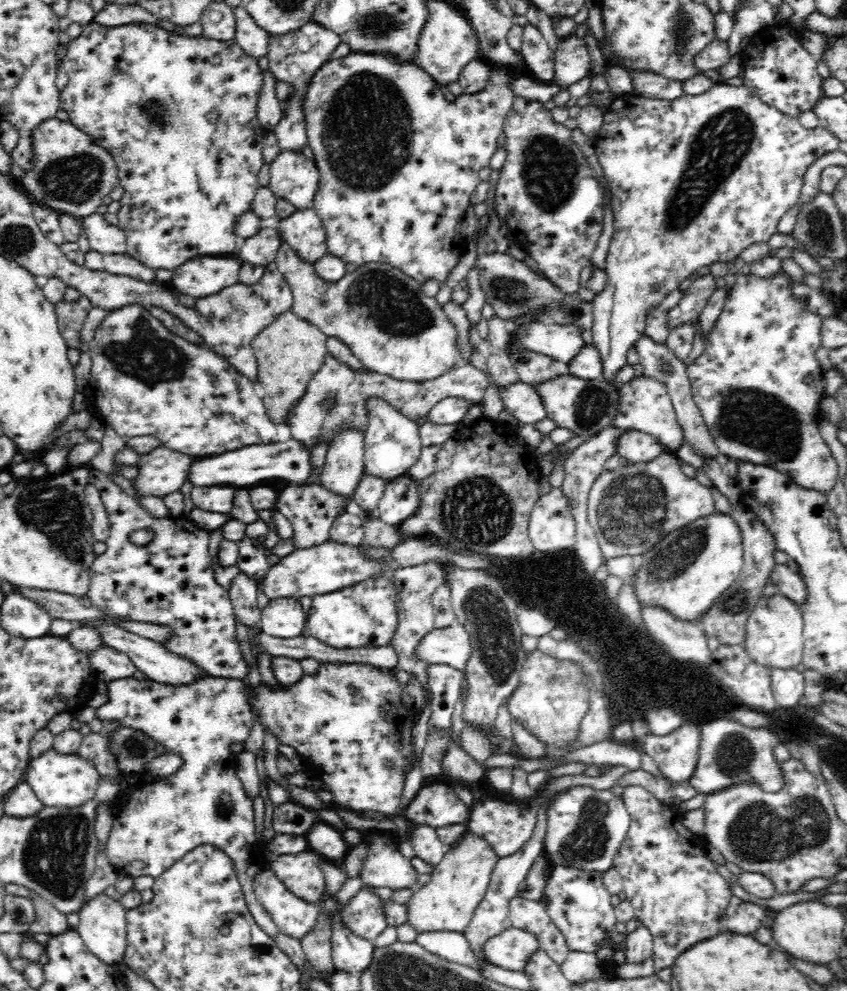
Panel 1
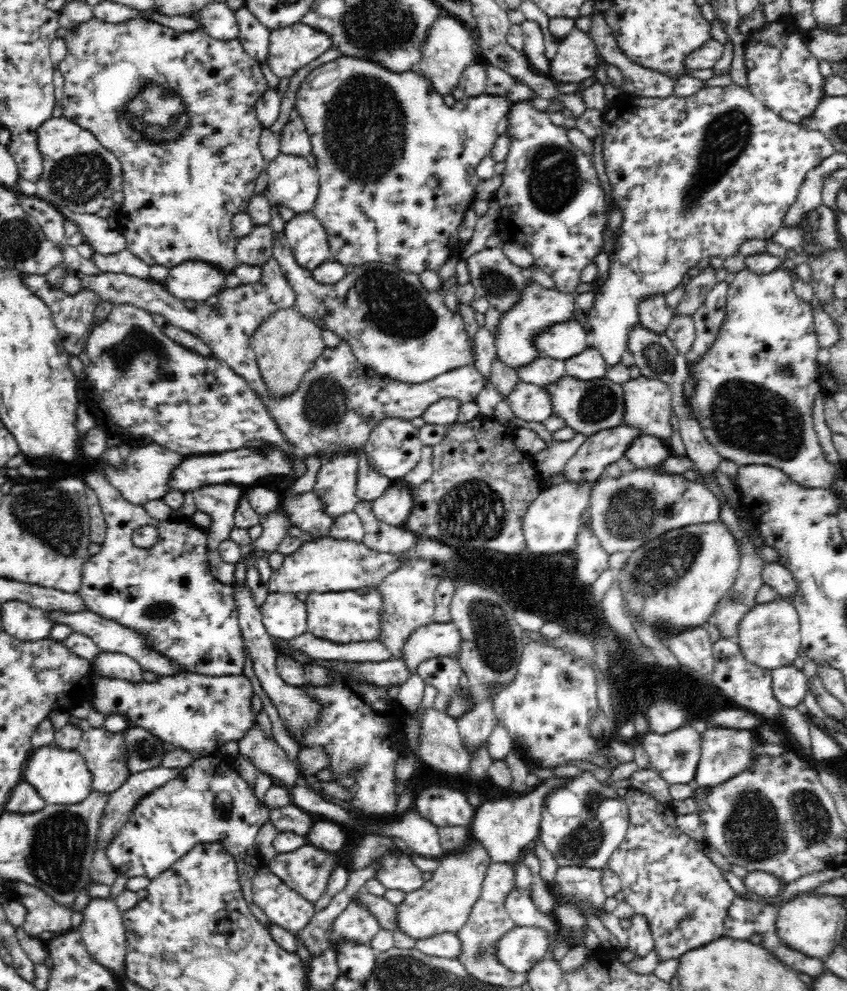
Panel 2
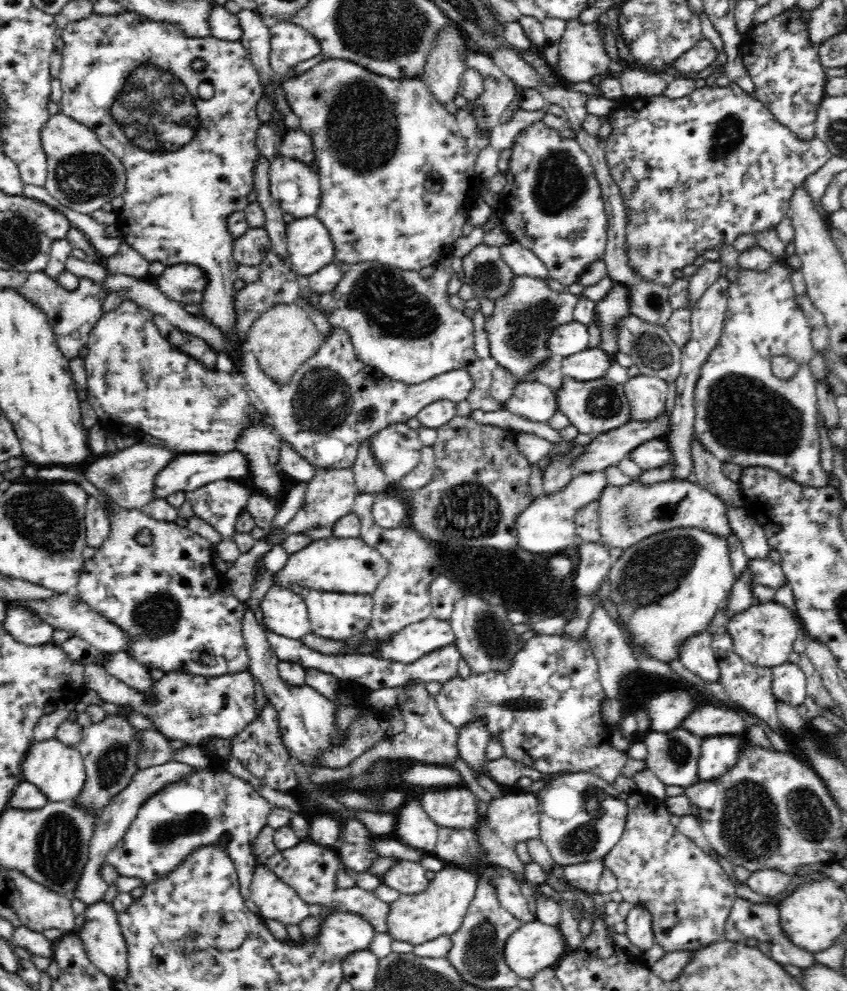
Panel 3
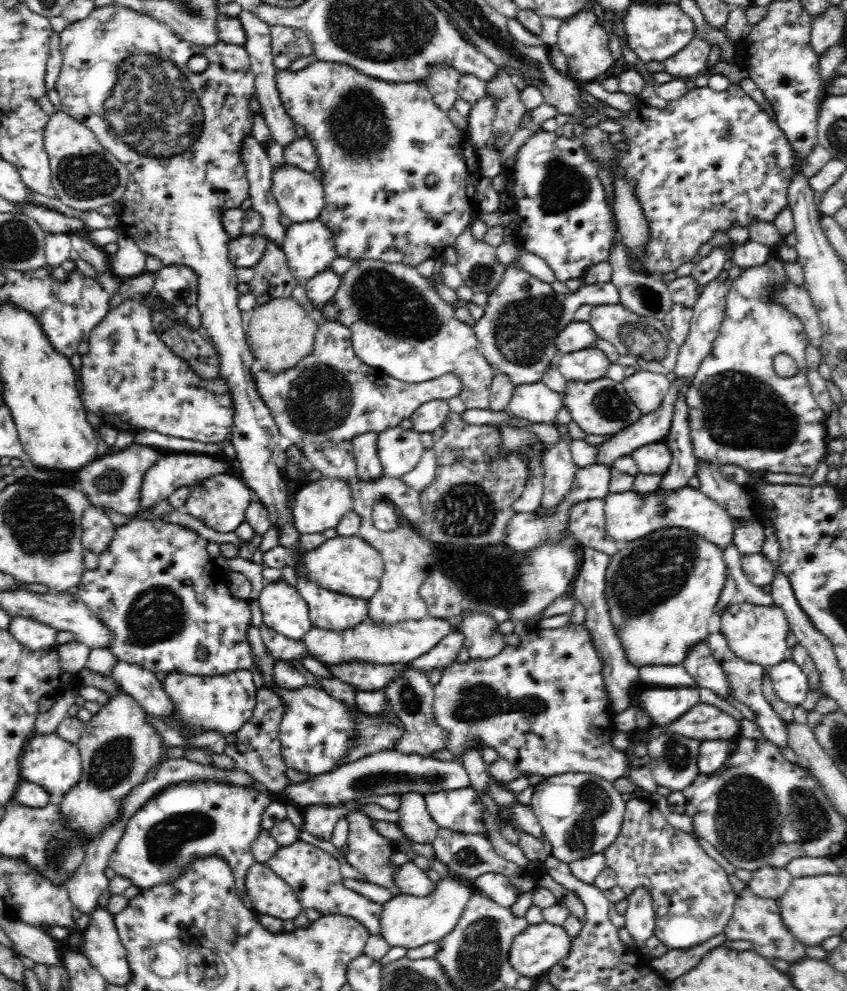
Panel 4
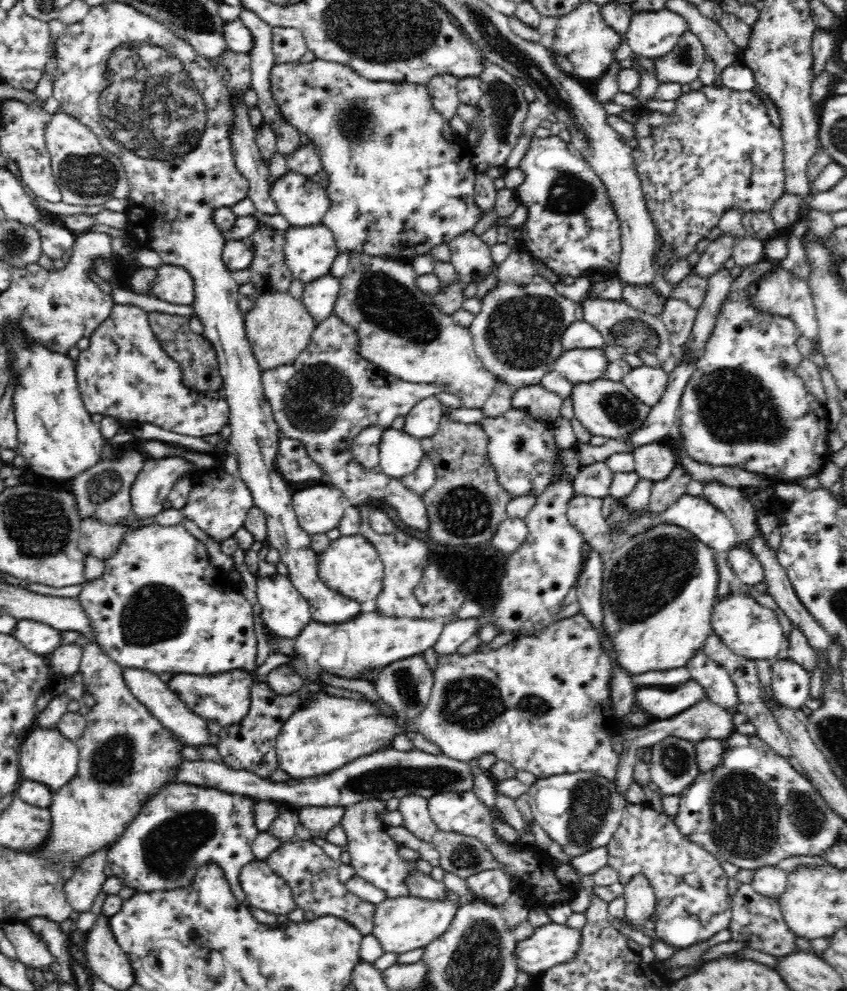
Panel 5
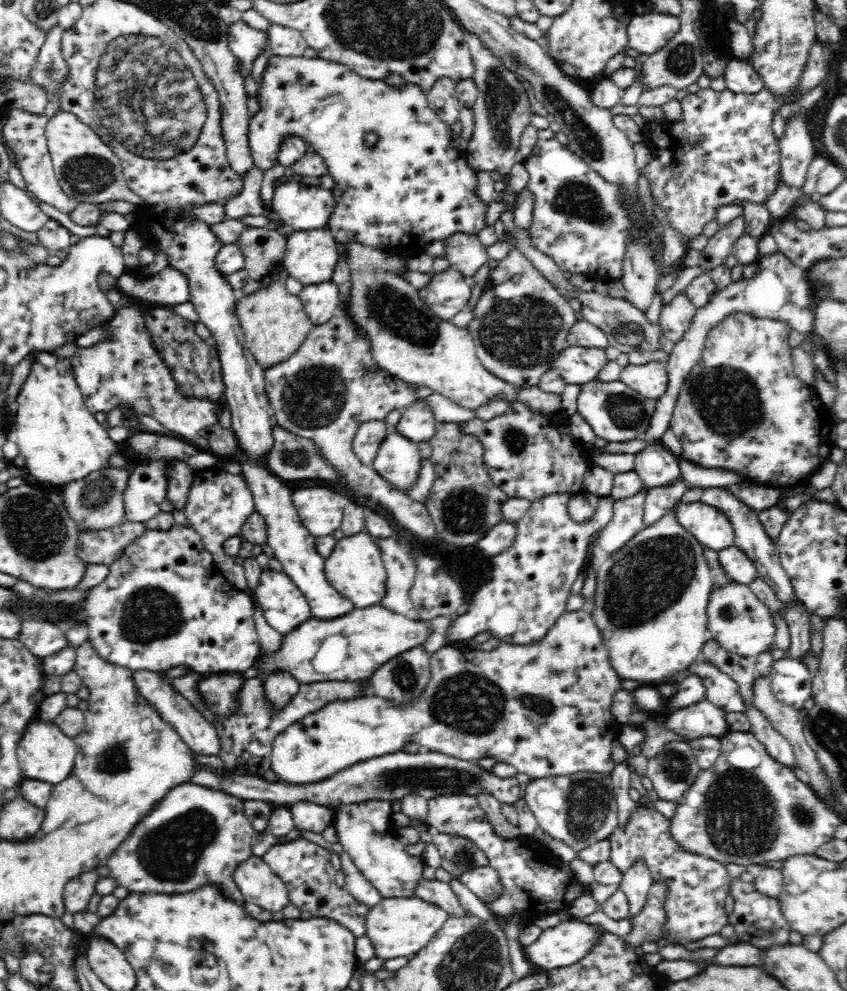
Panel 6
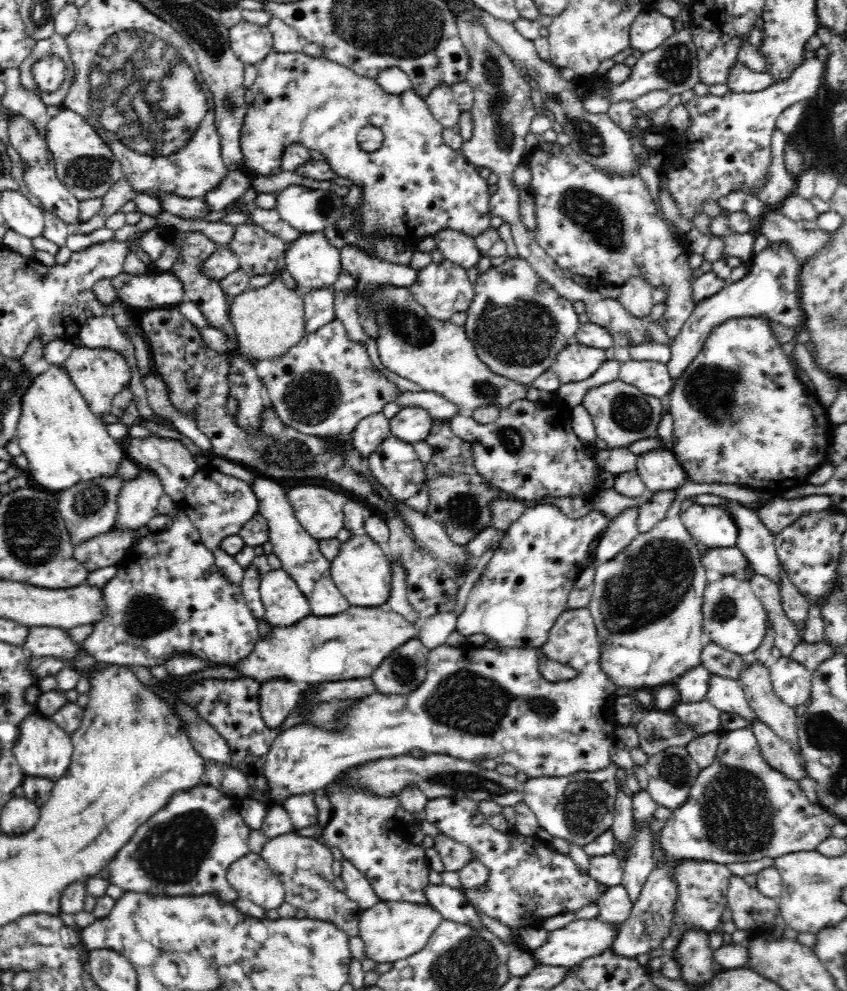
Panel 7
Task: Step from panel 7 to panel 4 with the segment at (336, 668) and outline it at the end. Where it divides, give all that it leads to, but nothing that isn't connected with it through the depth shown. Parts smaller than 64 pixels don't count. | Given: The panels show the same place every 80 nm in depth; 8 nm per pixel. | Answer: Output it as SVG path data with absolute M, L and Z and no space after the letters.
M427 617L419 620L393 624L392 626L365 622L347 631L330 631L312 627L302 638L309 654L323 665L346 662L346 660L367 660L374 664L406 664L434 648L444 637L451 634L453 620Z

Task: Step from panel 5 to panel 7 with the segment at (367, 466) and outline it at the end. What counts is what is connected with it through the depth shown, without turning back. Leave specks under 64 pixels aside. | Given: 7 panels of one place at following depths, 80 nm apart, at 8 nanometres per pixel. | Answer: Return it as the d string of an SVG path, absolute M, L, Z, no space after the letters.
M374 414L360 421L355 428L350 440L352 446L362 459L368 460L369 456L391 435L390 421L384 414Z

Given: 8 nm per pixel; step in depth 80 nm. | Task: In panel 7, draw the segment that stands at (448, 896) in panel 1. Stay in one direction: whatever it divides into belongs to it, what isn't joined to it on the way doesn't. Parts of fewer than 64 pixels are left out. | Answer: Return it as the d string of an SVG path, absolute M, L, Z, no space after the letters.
M380 901L372 908L363 909L359 920L359 936L366 945L368 959L377 963L396 963L408 959L421 949L424 949L429 942L432 933L445 918L439 910L432 905L418 904L417 902Z

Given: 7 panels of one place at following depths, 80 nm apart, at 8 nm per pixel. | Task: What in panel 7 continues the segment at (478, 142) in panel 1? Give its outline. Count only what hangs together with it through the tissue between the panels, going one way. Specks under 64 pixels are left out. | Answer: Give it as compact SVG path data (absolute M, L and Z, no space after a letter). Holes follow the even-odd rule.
M274 50L270 51L264 60L258 62L257 69L258 74L256 80L251 86L252 98L254 102L248 107L244 124L242 127L242 134L240 134L240 146L244 157L244 169L256 172L258 175L270 176L271 174L280 174L281 172L281 160L282 152L288 144L298 144L305 146L306 148L312 148L312 150L318 150L323 155L324 160L328 163L328 166L336 173L336 176L340 178L346 178L350 180L351 189L358 187L360 189L360 200L356 206L351 206L348 200L344 202L344 208L340 212L340 217L336 220L334 228L336 232L343 234L348 232L354 227L360 229L360 235L366 240L375 239L376 237L398 237L403 240L406 245L410 246L412 250L416 249L416 244L427 236L437 235L443 230L453 230L462 232L472 237L478 236L480 232L484 232L486 228L490 228L490 193L488 193L489 184L486 181L485 176L482 175L480 169L474 165L468 163L468 161L461 157L460 152L456 151L450 146L446 145L444 139L443 126L433 117L432 112L427 107L427 102L422 98L413 88L401 92L400 94L390 94L386 92L379 84L376 79L371 79L365 76L356 74L353 70L345 67L343 64L338 64L336 61L328 60L322 56L313 57L304 54L303 52L297 53L281 53ZM364 126L376 126L380 128L384 133L383 146L379 151L367 152L360 147L357 136Z

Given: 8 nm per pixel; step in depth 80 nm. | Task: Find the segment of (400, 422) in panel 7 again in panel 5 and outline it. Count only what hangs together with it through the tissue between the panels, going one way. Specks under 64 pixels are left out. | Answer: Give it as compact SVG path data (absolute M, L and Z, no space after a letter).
M435 396L424 398L406 416L403 430L418 439L434 436L440 428L440 420L445 414L446 409L438 398Z

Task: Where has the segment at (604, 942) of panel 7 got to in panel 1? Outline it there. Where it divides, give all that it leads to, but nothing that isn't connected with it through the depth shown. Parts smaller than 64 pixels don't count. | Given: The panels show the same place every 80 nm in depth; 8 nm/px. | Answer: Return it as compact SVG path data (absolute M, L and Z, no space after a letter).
M516 926L492 936L482 945L482 960L487 964L521 973L530 956L539 950L536 935Z

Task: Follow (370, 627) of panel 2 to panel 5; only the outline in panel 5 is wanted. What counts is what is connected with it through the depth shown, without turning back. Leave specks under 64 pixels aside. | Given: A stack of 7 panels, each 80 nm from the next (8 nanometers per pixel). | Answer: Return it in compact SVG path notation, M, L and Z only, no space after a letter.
M107 1L100 6L91 7L88 14L80 20L80 22L69 24L64 27L64 30L60 32L55 42L55 52L57 52L57 66L58 70L55 73L53 80L53 96L61 104L61 110L72 116L76 117L80 123L85 124L88 128L91 128L92 132L99 138L99 142L102 147L112 154L118 156L122 161L124 170L127 174L127 181L130 187L128 192L128 206L123 212L126 215L125 231L126 235L129 235L131 240L136 243L138 249L147 248L148 250L156 251L161 258L161 262L164 265L181 266L185 268L189 275L193 278L195 299L193 302L194 312L203 324L203 336L212 344L213 350L217 353L217 362L219 363L219 374L223 381L222 395L226 397L226 403L230 408L229 414L229 426L231 428L231 436L229 439L229 449L233 450L238 459L238 477L247 485L251 490L253 496L253 503L264 511L267 520L267 540L271 548L276 549L279 552L281 561L288 566L289 579L292 584L297 588L297 591L306 599L306 602L311 608L311 620L316 623L322 624L340 624L348 622L348 620L354 620L362 614L362 607L360 602L352 598L348 598L343 594L337 593L335 590L328 588L320 581L318 577L318 563L316 563L316 552L310 548L310 535L300 527L294 507L292 506L293 493L288 490L288 482L278 473L276 467L276 457L279 449L280 442L280 430L277 422L274 420L273 413L269 403L264 398L264 392L262 391L262 371L259 368L258 362L255 360L255 355L252 351L252 346L248 341L245 332L244 313L240 311L238 307L238 301L240 293L238 292L239 284L234 280L233 271L227 267L227 264L223 259L223 248L227 243L225 235L216 226L213 221L213 214L217 208L220 207L232 207L236 203L244 200L249 193L249 184L244 175L236 168L234 155L232 152L232 127L233 118L235 117L235 104L242 99L246 91L253 88L251 83L251 58L246 52L234 52L229 48L226 48L220 56L216 58L206 58L200 56L195 51L195 48L188 44L184 39L176 36L171 28L168 28L165 24L162 24L159 20L137 11L126 4L118 2Z

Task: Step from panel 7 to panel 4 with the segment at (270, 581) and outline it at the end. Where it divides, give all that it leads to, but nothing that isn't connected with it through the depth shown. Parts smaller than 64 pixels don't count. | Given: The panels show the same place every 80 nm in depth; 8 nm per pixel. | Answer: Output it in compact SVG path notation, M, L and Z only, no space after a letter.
M284 579L264 587L257 600L263 622L282 636L302 640L313 627L306 601Z

